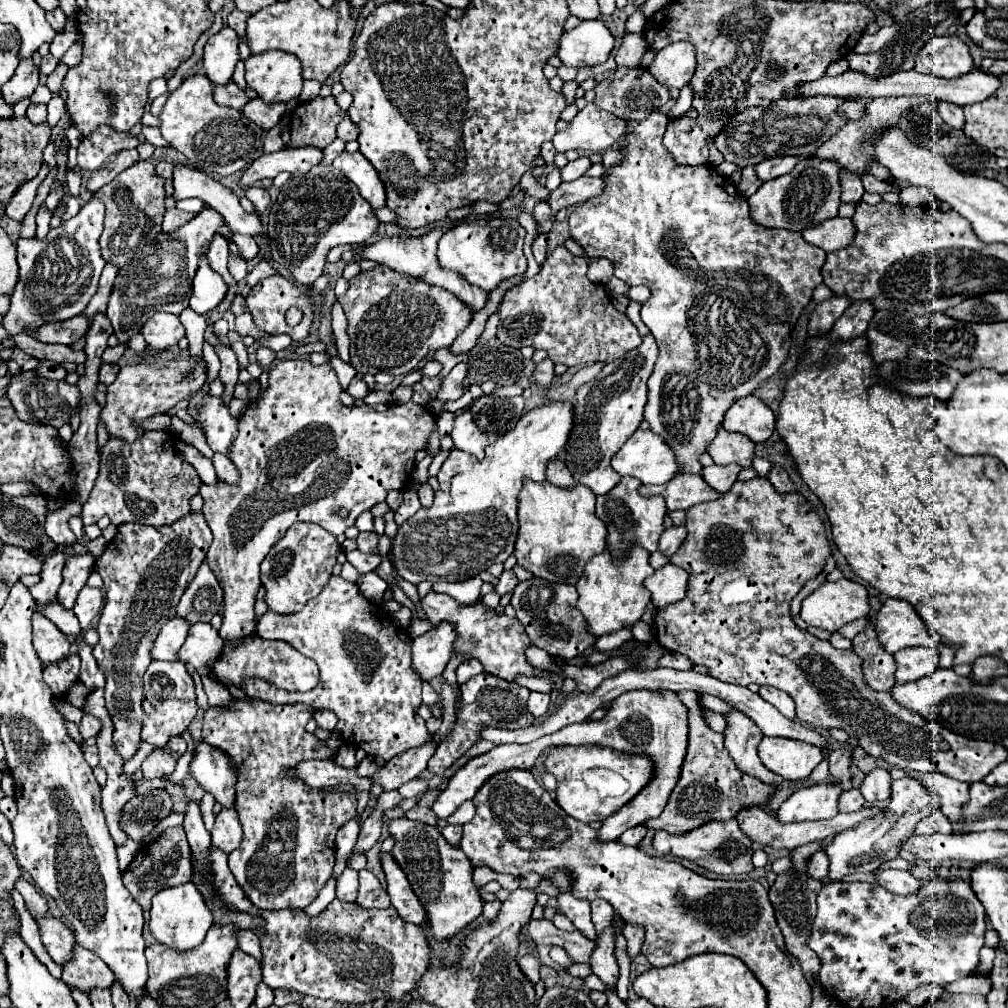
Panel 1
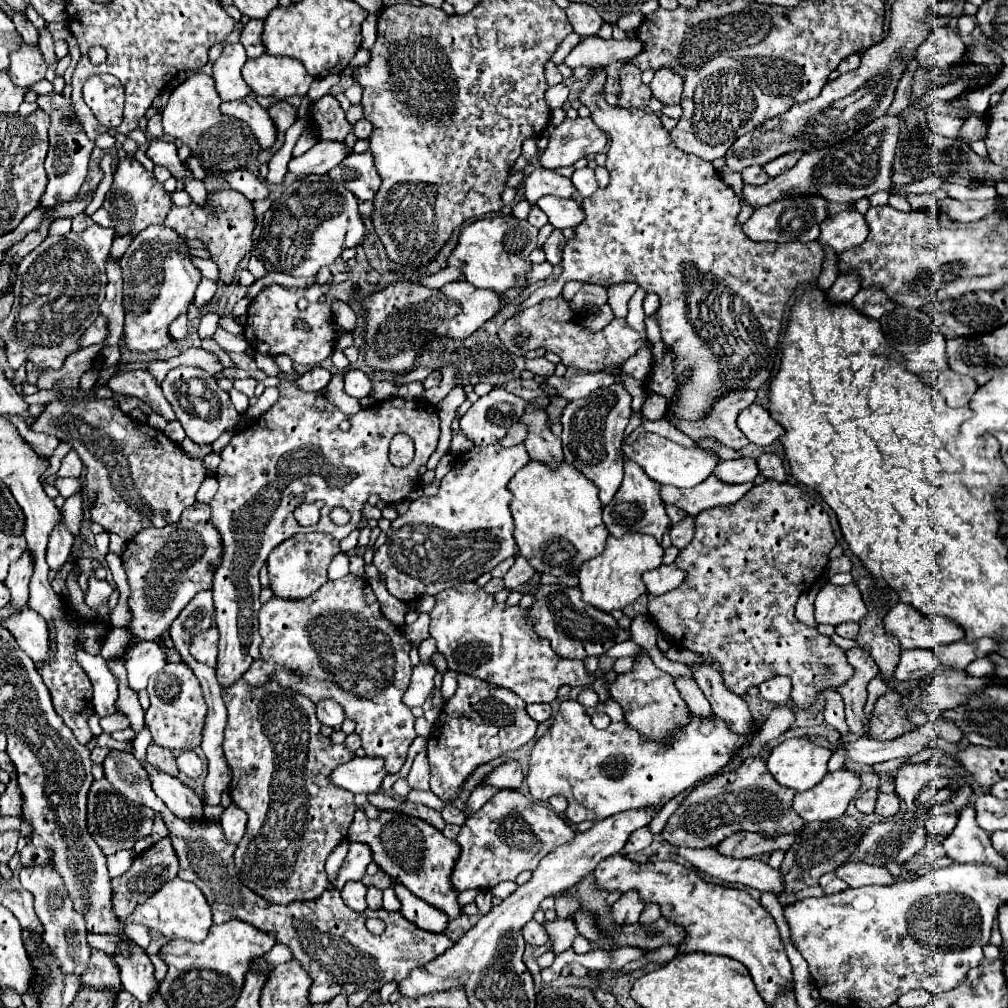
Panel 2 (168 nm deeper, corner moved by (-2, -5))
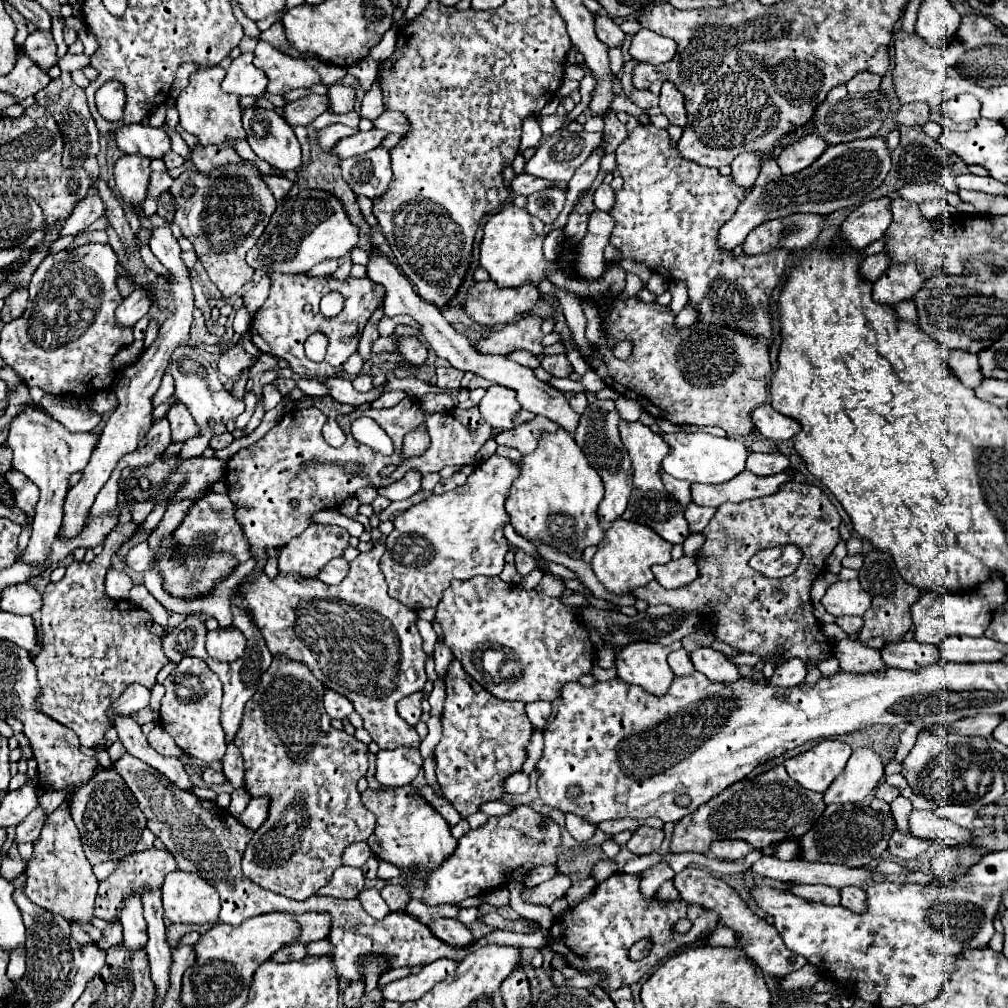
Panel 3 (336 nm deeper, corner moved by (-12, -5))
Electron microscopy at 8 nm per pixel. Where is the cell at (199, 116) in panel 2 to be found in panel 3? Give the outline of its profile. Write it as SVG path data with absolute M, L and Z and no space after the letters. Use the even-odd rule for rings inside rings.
M223 67L197 69L191 75L189 87L185 87L177 99L177 111L181 117L181 127L195 135L201 145L227 145L235 147L235 141L245 139L247 133L241 123L241 105L237 95L227 95L221 91L221 81L225 77Z

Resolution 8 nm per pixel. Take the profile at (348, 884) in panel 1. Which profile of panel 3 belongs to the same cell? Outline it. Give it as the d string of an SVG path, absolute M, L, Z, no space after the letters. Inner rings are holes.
M363 889L357 899L361 901L363 909L365 909L371 917L375 917L375 919L383 919L383 917L389 913L387 903L383 901L383 897L379 895L377 889Z

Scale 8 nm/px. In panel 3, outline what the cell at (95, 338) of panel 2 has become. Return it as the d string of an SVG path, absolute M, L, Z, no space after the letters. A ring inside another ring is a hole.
M135 289L133 295L129 295L129 299L123 299L121 305L115 311L117 317L117 325L119 327L133 327L141 317L147 315L151 307L151 299L147 295L145 289Z

